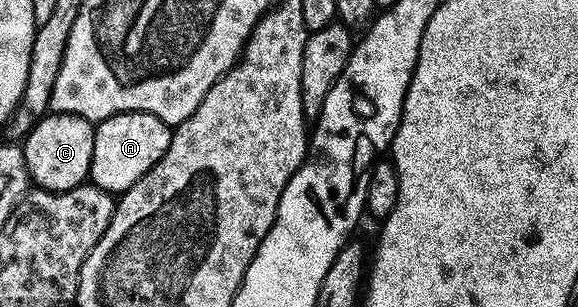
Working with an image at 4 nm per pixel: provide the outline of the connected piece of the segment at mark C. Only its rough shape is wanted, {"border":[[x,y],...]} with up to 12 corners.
{"border":[[48,114],[22,144],[36,188],[90,180],[96,124]]}

